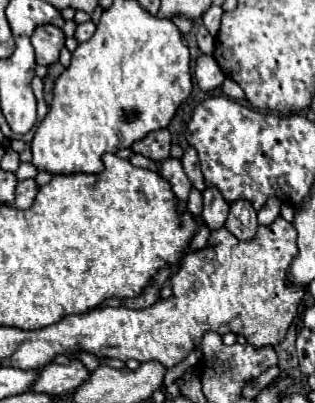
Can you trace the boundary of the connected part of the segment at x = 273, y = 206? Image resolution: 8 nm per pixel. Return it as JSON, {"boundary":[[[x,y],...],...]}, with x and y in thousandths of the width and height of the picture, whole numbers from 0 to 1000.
{"boundary":[[[857,494],[825,524],[819,524],[819,553],[825,558],[857,558],[870,553],[870,543],[889,533],[889,499],[883,494]]]}

